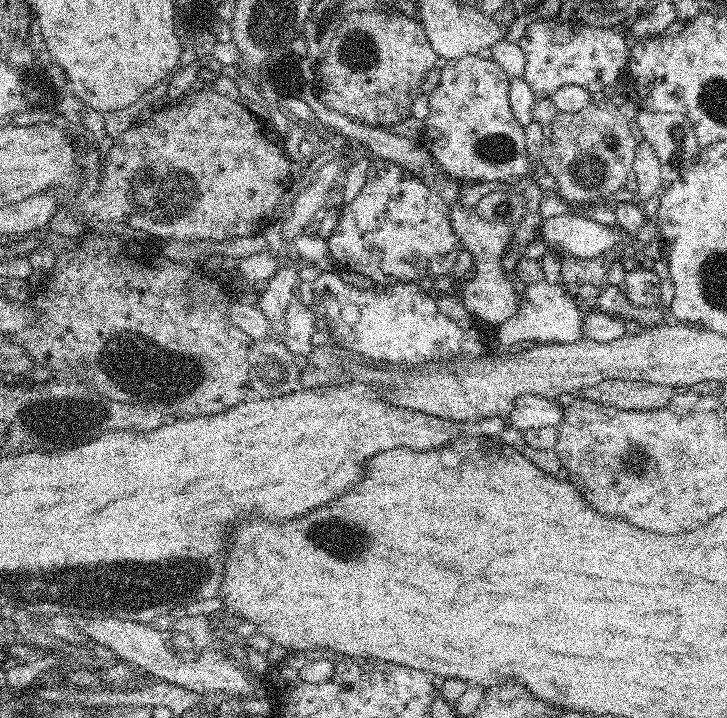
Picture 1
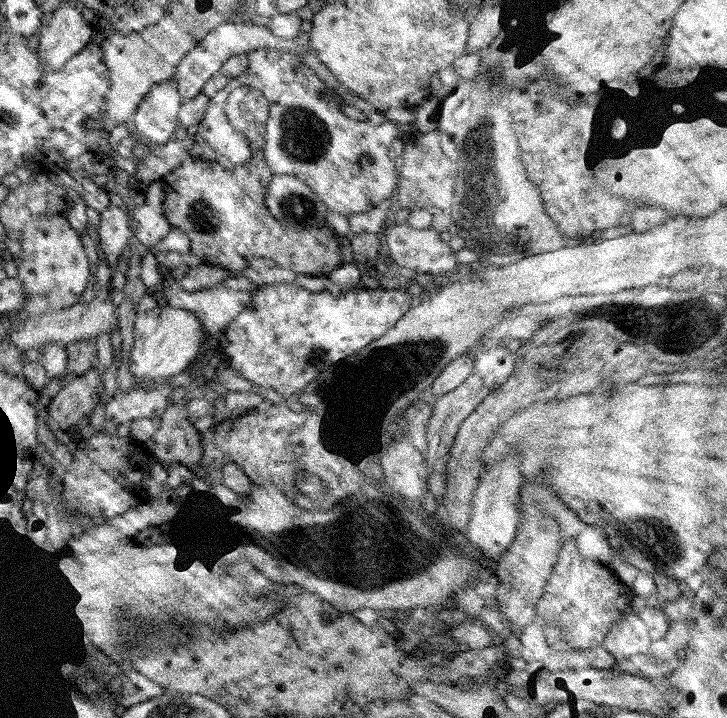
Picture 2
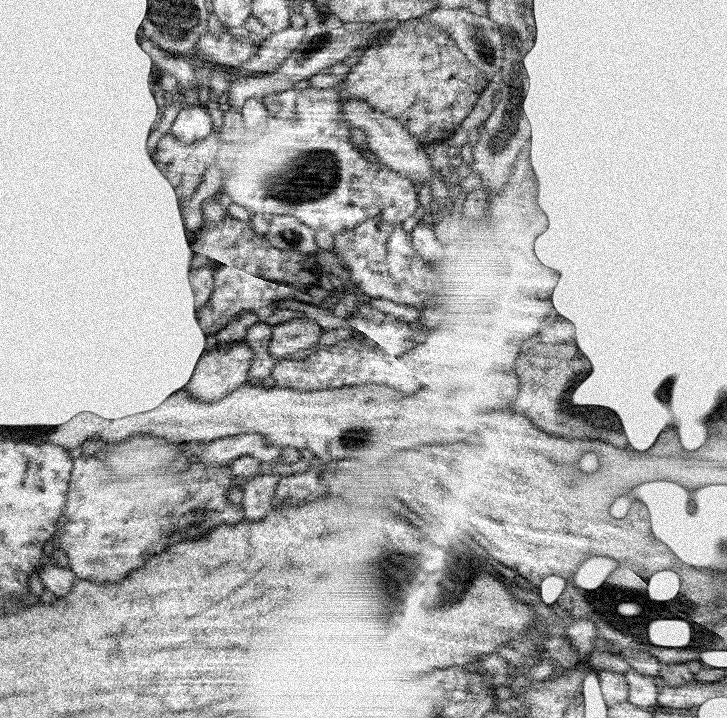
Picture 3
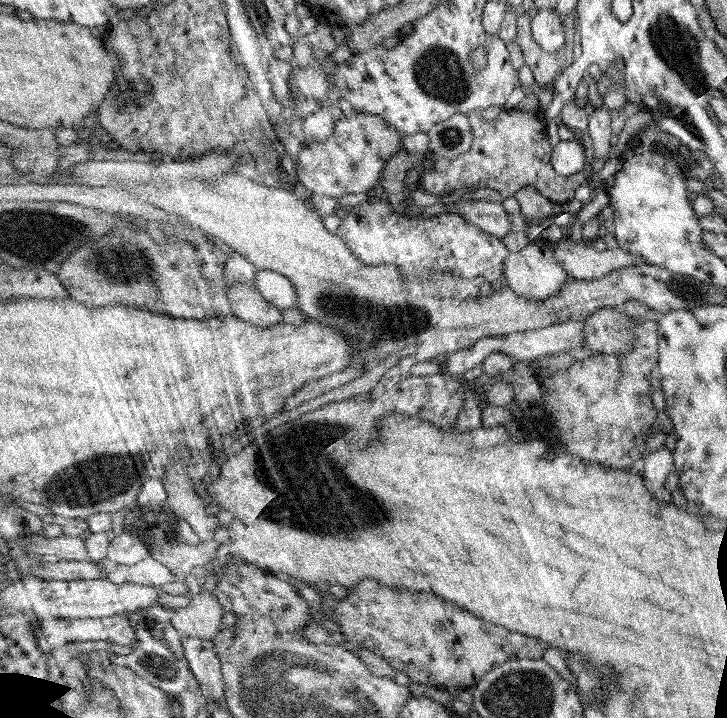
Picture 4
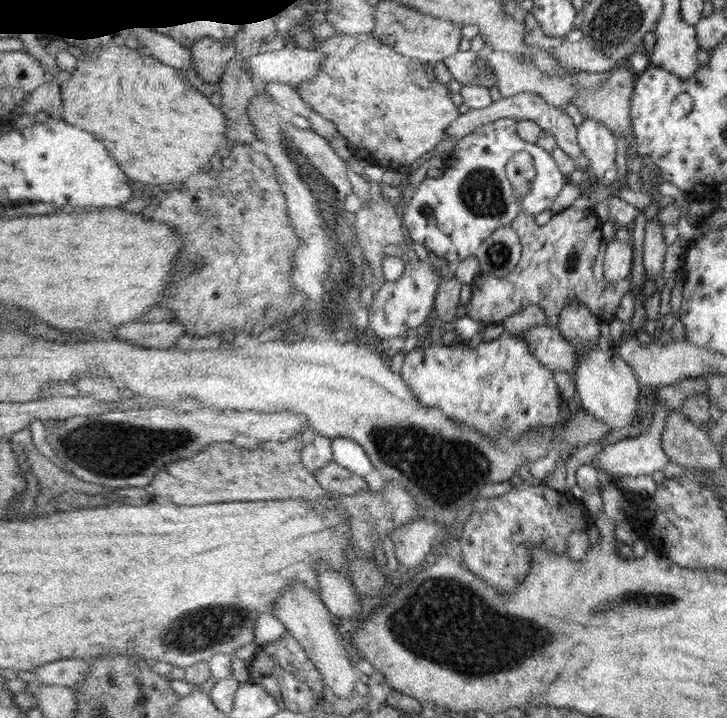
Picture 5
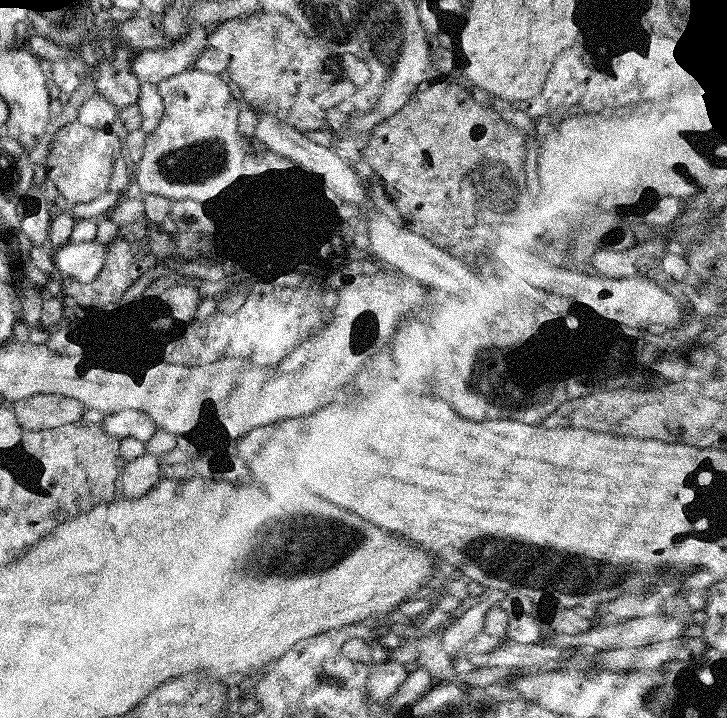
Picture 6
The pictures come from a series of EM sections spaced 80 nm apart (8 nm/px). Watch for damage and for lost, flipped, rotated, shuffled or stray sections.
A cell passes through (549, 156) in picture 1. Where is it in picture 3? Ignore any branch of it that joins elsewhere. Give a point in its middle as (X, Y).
(182, 169)

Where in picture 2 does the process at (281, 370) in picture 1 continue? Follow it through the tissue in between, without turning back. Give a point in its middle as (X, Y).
(450, 410)

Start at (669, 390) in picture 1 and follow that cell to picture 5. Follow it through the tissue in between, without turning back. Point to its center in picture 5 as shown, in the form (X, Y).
(683, 442)

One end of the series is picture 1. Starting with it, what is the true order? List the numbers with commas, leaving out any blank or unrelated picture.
1, 6, 3, 4, 5, 2

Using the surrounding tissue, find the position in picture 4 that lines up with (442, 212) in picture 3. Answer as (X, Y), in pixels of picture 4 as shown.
(306, 83)

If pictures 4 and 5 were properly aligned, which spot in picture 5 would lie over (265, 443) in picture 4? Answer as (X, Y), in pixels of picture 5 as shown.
(391, 597)

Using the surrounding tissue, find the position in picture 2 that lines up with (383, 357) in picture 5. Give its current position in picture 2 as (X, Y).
(435, 288)

